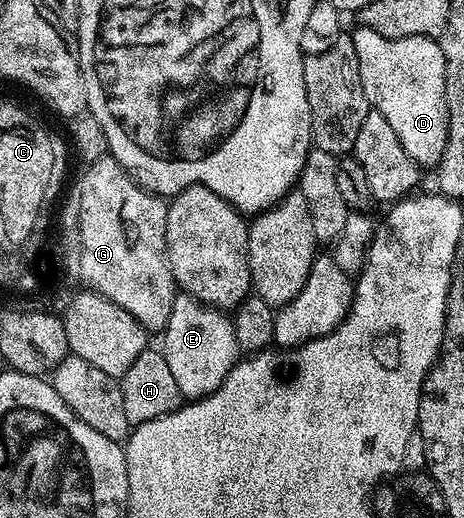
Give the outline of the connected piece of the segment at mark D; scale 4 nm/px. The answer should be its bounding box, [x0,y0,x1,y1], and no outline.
[351,25,448,168]

